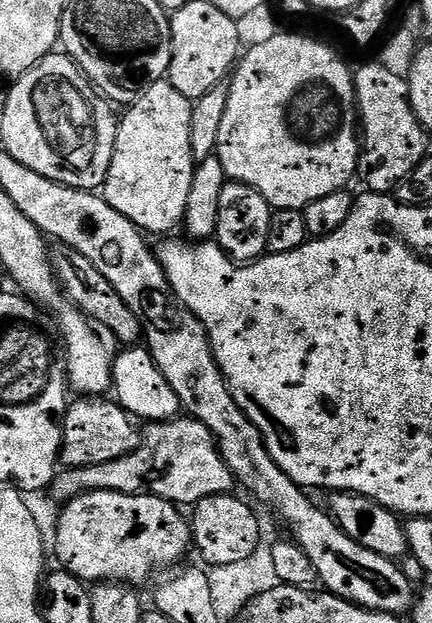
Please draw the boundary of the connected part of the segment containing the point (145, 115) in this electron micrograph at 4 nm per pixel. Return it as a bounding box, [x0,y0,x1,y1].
[102,79,198,234]

